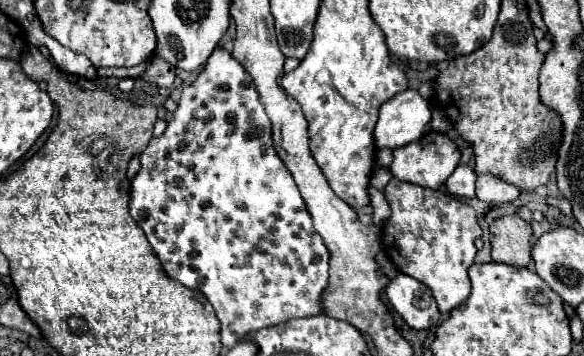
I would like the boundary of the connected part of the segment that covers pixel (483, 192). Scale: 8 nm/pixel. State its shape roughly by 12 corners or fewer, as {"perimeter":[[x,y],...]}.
{"perimeter":[[480,175],[476,197],[486,203],[508,203],[520,195],[516,187]]}

